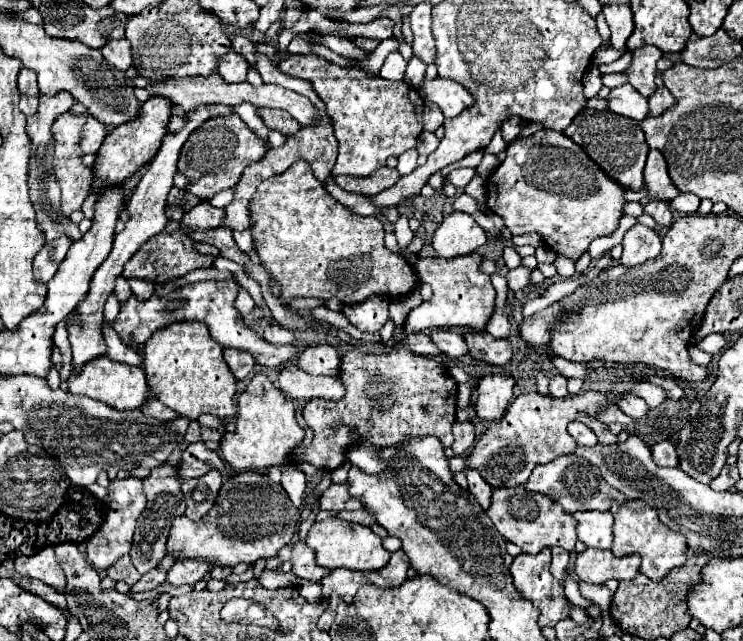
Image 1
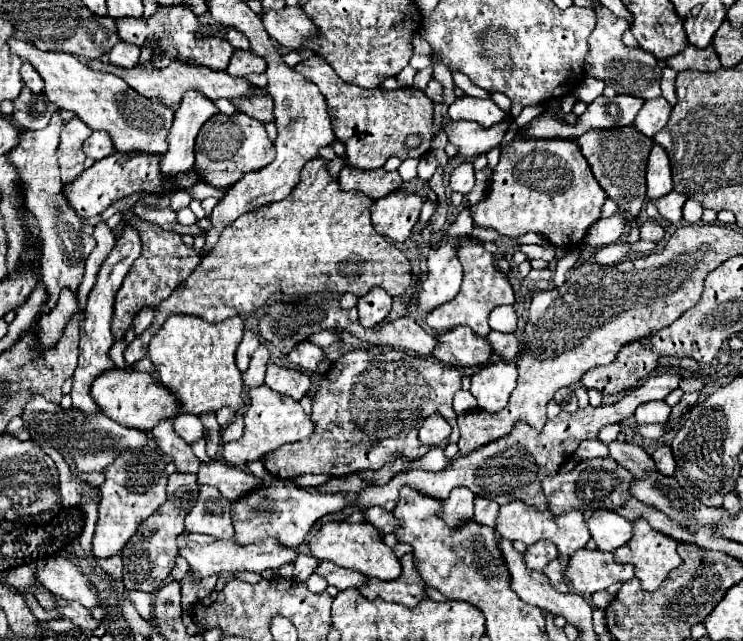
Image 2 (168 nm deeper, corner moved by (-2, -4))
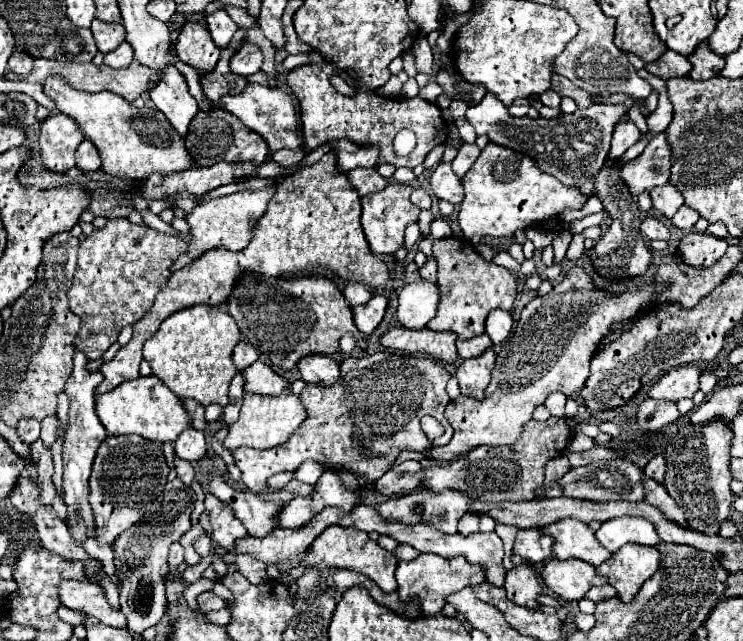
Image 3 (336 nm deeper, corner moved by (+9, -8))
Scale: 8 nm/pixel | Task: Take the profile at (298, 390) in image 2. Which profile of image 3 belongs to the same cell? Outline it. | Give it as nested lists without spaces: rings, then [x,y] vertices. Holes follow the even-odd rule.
[[[260,360],[252,364],[248,370],[244,370],[242,378],[244,378],[244,392],[256,392],[264,396],[276,396],[290,386],[280,374],[276,374],[268,364]]]

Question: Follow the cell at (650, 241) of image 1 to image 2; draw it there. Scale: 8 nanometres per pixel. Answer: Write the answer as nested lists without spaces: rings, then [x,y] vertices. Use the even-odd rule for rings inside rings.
[[[651,220],[651,222],[645,222],[641,228],[639,228],[639,238],[645,240],[645,242],[661,242],[663,236],[665,236],[665,230],[659,222]]]

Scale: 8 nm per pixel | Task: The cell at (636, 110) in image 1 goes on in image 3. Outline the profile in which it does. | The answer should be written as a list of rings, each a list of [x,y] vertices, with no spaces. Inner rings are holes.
[[[488,92],[478,106],[470,106],[466,120],[474,126],[476,134],[490,136],[490,142],[512,148],[530,156],[538,168],[554,178],[558,178],[568,188],[578,188],[584,196],[594,196],[594,178],[604,166],[604,160],[610,150],[610,138],[614,126],[626,114],[624,106],[614,104],[594,104],[586,110],[576,110],[574,114],[560,114],[558,118],[514,118],[508,114],[508,108]]]

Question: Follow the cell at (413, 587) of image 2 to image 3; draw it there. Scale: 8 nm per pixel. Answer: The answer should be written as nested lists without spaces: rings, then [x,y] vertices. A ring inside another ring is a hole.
[[[420,554],[416,560],[398,564],[396,580],[398,580],[398,594],[402,600],[418,598],[418,602],[422,604],[422,612],[434,616],[446,606],[448,594],[454,594],[472,584],[482,584],[486,580],[486,572],[480,564],[468,564],[464,556],[442,558],[436,554]]]

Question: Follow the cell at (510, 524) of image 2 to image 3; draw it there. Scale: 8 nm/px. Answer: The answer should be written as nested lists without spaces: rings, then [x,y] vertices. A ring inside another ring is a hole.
[[[560,520],[560,524],[550,524],[544,532],[556,540],[552,550],[560,560],[578,558],[592,566],[600,566],[612,556],[612,552],[598,542],[594,530],[580,520]]]

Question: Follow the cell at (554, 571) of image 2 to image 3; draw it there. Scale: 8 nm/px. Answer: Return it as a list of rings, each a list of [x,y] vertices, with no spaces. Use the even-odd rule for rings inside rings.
[[[516,566],[516,570],[508,572],[504,590],[518,606],[524,606],[530,610],[536,610],[540,606],[536,602],[536,596],[542,592],[542,586],[532,566]]]

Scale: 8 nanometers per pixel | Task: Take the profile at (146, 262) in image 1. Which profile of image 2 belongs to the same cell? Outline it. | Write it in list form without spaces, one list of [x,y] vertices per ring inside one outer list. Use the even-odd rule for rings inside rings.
[[[139,220],[139,230],[143,232],[143,252],[141,252],[139,260],[135,260],[135,264],[127,272],[127,276],[119,288],[119,296],[115,298],[115,316],[113,316],[113,324],[111,324],[111,332],[115,338],[125,336],[129,324],[133,322],[135,312],[139,312],[143,306],[157,306],[159,302],[169,298],[171,292],[201,262],[199,255],[192,248],[185,246],[185,242],[181,240],[179,234],[167,232],[167,230],[159,228],[157,224],[143,222],[143,220]]]

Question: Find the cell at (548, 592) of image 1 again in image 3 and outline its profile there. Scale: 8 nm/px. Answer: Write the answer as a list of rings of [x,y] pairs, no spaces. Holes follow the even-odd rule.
[[[540,528],[520,530],[516,534],[514,554],[526,558],[530,564],[546,562],[552,558],[552,544],[554,544],[554,538],[544,534]]]

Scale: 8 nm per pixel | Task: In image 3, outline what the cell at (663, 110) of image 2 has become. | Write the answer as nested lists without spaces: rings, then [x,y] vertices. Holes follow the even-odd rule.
[[[620,122],[614,128],[612,134],[612,148],[610,148],[610,158],[618,158],[622,156],[632,144],[636,144],[640,140],[640,132],[632,122]]]

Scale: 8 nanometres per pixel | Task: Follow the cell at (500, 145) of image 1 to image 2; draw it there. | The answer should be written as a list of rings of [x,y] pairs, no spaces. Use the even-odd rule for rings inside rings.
[[[452,70],[451,73],[456,86],[462,89],[466,95],[478,98],[489,98],[488,91],[475,86],[475,84],[473,84],[467,76],[461,74],[459,70]]]

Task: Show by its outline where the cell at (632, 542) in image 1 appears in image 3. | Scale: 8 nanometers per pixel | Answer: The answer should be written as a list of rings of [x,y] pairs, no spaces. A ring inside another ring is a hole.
[[[626,544],[612,556],[612,560],[606,560],[602,566],[598,566],[596,572],[608,578],[608,584],[616,588],[620,600],[630,602],[658,566],[660,552],[656,548]]]

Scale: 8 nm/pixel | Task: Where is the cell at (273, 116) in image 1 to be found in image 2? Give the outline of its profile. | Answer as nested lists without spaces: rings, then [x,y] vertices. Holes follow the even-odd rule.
[[[259,92],[259,96],[247,96],[243,100],[233,100],[233,104],[247,116],[267,124],[267,122],[275,122],[275,114],[273,114],[273,98],[267,96],[265,92]]]

